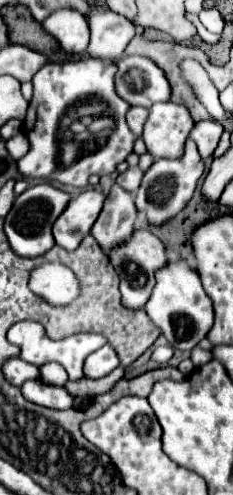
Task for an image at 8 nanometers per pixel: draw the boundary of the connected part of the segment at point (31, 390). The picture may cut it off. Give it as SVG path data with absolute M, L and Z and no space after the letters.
M30 379L22 385L22 393L28 401L50 407L50 409L68 409L74 405L74 397L66 391L66 387L48 385L40 379Z

